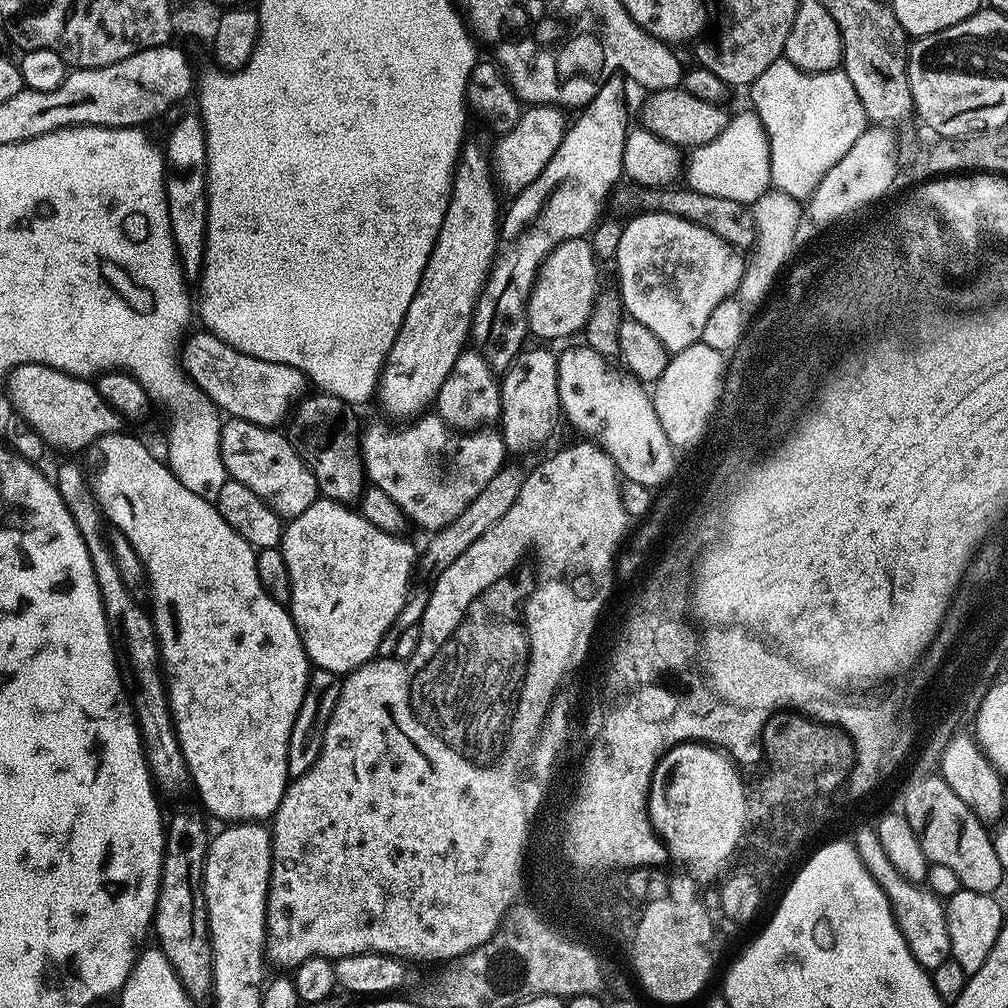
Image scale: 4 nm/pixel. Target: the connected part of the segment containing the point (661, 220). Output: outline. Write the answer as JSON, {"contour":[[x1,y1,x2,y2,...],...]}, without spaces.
{"contour":[[640,212,633,216,636,217,629,224,623,225,614,259,620,274,620,299,625,313,631,319,642,322,642,326,647,326,666,345,669,353,675,354,686,350,686,346,700,343,702,329,710,319,710,314,720,302,739,293,746,265,737,245,729,244,724,237,686,218,665,212]]}

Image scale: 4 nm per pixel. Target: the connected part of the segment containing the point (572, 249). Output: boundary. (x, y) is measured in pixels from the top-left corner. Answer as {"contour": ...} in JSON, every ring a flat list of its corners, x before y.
{"contour":[[581,238,578,240,567,240,566,242,562,242,557,246,557,248,553,249,551,253,543,261,540,263,540,267,536,269,536,280,532,283,532,289,528,294,528,304,524,307,524,317,528,319,528,331,534,337,537,336,537,341,540,342,548,342,544,340,560,340,563,336,572,336,581,331,584,325,588,323,588,319,590,318,590,310,592,309,593,304,596,302,596,297,598,295,598,287,596,288,596,267,598,267,598,261,596,259,595,254,592,252,591,243,587,239]]}

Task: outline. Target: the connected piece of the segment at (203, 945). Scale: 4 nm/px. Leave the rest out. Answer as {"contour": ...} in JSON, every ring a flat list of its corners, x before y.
{"contour":[[186,815,169,821,165,858,154,917,158,947,178,974,185,992,197,1001,209,999,212,986,212,938,208,934,208,910,204,895,204,866,210,843,203,824]]}

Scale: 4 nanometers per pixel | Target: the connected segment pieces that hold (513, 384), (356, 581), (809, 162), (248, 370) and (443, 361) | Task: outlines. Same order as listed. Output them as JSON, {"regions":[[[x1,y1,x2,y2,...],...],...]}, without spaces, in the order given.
{"regions":[[[525,347,516,361,511,364,500,380,500,419,498,431,504,437,505,449,516,452,532,452,539,444,544,444,552,436,556,423,561,423,560,391,556,381,555,355,547,352,547,347]],[[318,498,310,506,306,506,306,510,302,510,302,514,298,514,298,518,287,521,283,525,280,543,278,545,282,558,286,558,286,570,290,570,290,594,292,595,292,603,290,611,292,621,300,635,300,641,304,647,304,653,308,656,309,661,315,667,322,670,330,670,337,674,347,674,353,672,356,668,361,668,363,664,367,664,369,660,377,655,376,652,380,648,380,643,384,640,384,635,395,625,399,617,399,612,403,610,403,606,410,597,410,589,408,590,408,578,412,578,414,574,414,565,418,560,417,549,412,549,406,541,400,540,399,535,384,532,378,526,374,526,359,511,353,510,349,505,341,504,339,500,325,500]],[[783,58,775,60,758,78,750,85,752,92,751,107,760,116,764,124,765,134,769,140,769,160,772,167,772,181,779,191,787,196,793,196,798,201,804,202,811,197,812,192,822,182,832,166,837,164,858,142,866,127,866,117,862,102,851,85,850,78,843,70,834,72,802,72,789,60]],[[193,331,184,342,182,363,189,379,195,381,196,386,202,389,221,413,228,412,224,414,265,426,280,426,287,416,289,419,288,407,292,400,299,401,301,396,299,382,288,381,290,370,286,365,242,354,211,332,199,331]],[[465,147,452,178,452,194,448,197,436,245,422,278,418,280,416,297,410,302,410,310,406,310,398,338,379,377,378,401,396,420,419,417,425,411,423,408,435,401,442,390,442,382,446,382,454,362,458,362,469,343,476,299,496,256,498,212,496,216,495,191,494,174,486,152]]]}

